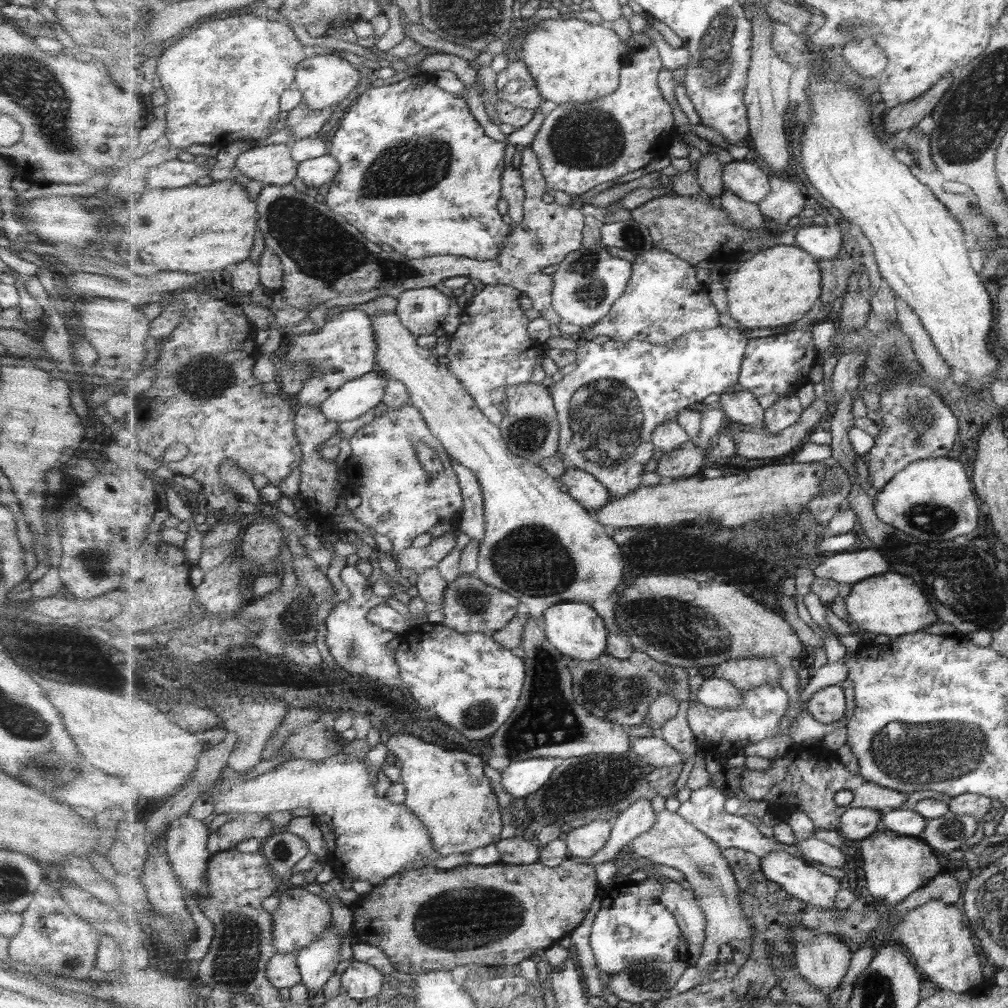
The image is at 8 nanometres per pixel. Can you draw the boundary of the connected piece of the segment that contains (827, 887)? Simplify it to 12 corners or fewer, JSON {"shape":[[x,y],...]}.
{"shape":[[787,851],[761,857],[766,878],[794,898],[836,910],[840,880]]}

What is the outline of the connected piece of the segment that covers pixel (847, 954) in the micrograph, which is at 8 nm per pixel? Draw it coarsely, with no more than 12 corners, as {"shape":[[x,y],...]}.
{"shape":[[791,929],[799,974],[837,991],[856,948],[839,935]]}

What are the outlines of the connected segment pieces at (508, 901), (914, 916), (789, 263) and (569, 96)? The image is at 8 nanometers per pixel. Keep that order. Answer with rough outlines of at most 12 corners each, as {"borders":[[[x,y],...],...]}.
{"borders":[[[595,866],[405,869],[350,934],[409,974],[569,937]],[[932,901],[890,937],[940,990],[985,980],[960,904]],[[796,244],[733,272],[728,313],[788,326],[823,296],[820,260]],[[544,19],[522,62],[545,100],[619,89],[628,46],[606,23]]]}

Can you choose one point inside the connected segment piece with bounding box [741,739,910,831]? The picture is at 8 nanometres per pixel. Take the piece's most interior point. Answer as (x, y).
(807, 779)

